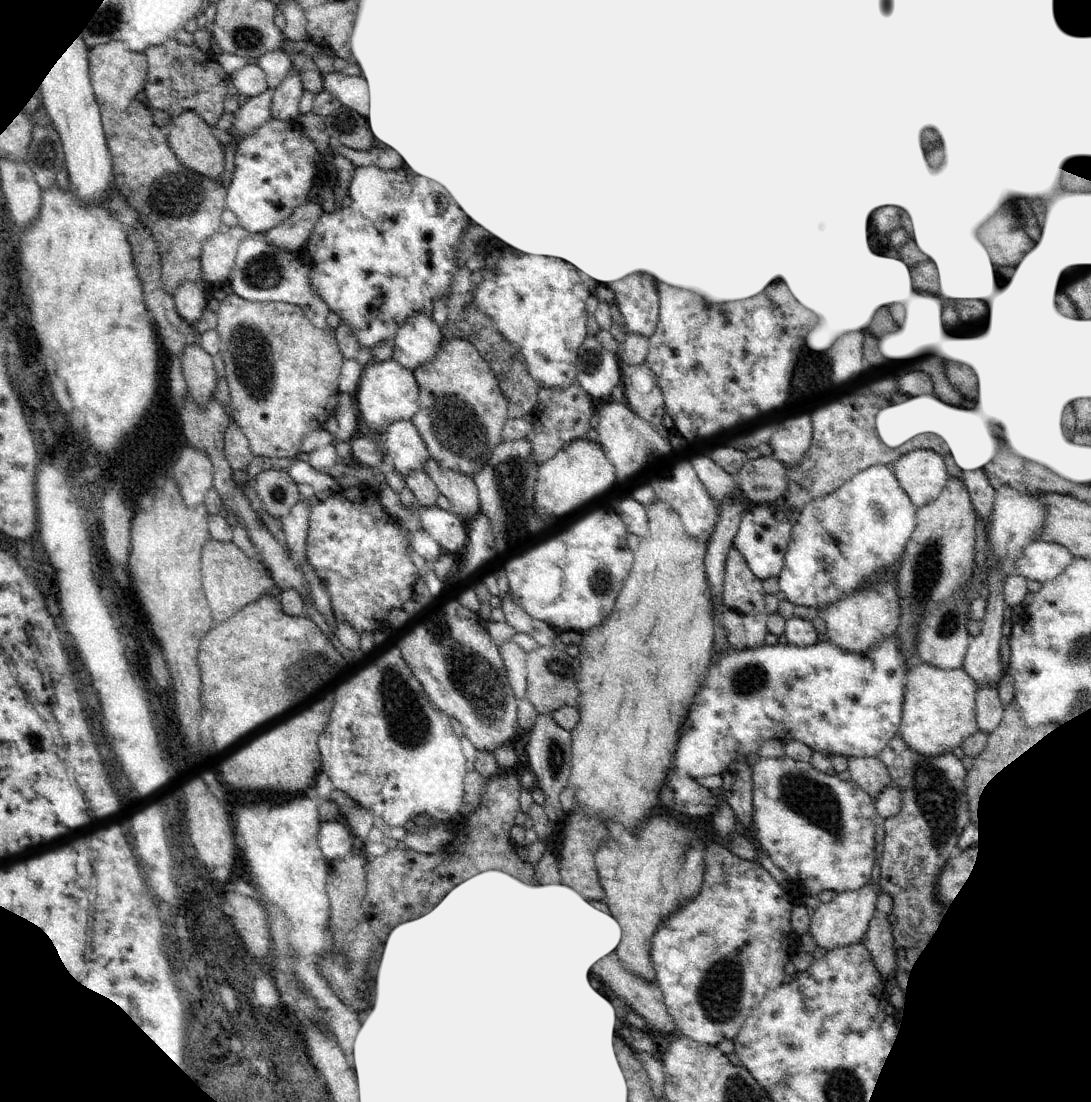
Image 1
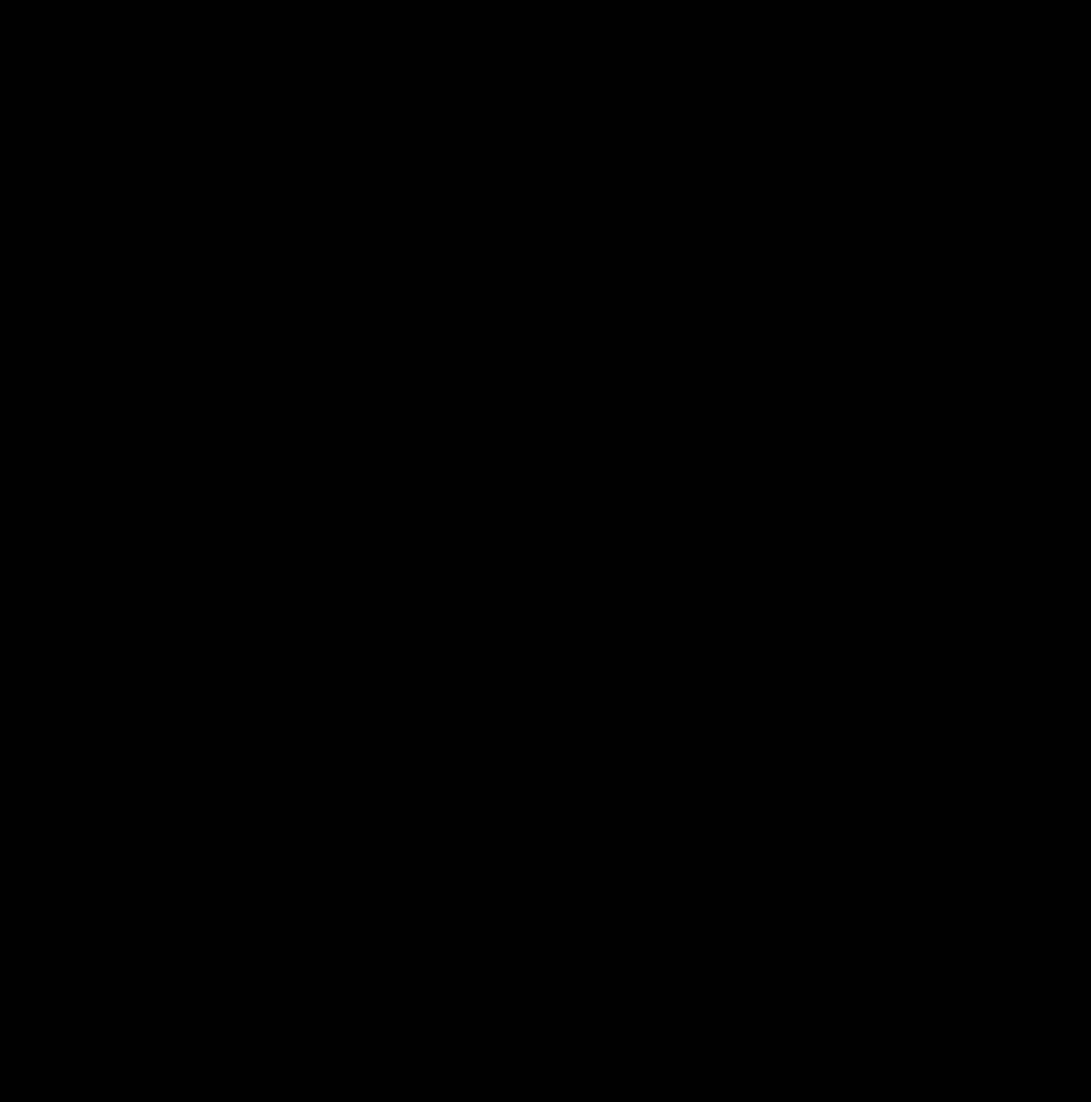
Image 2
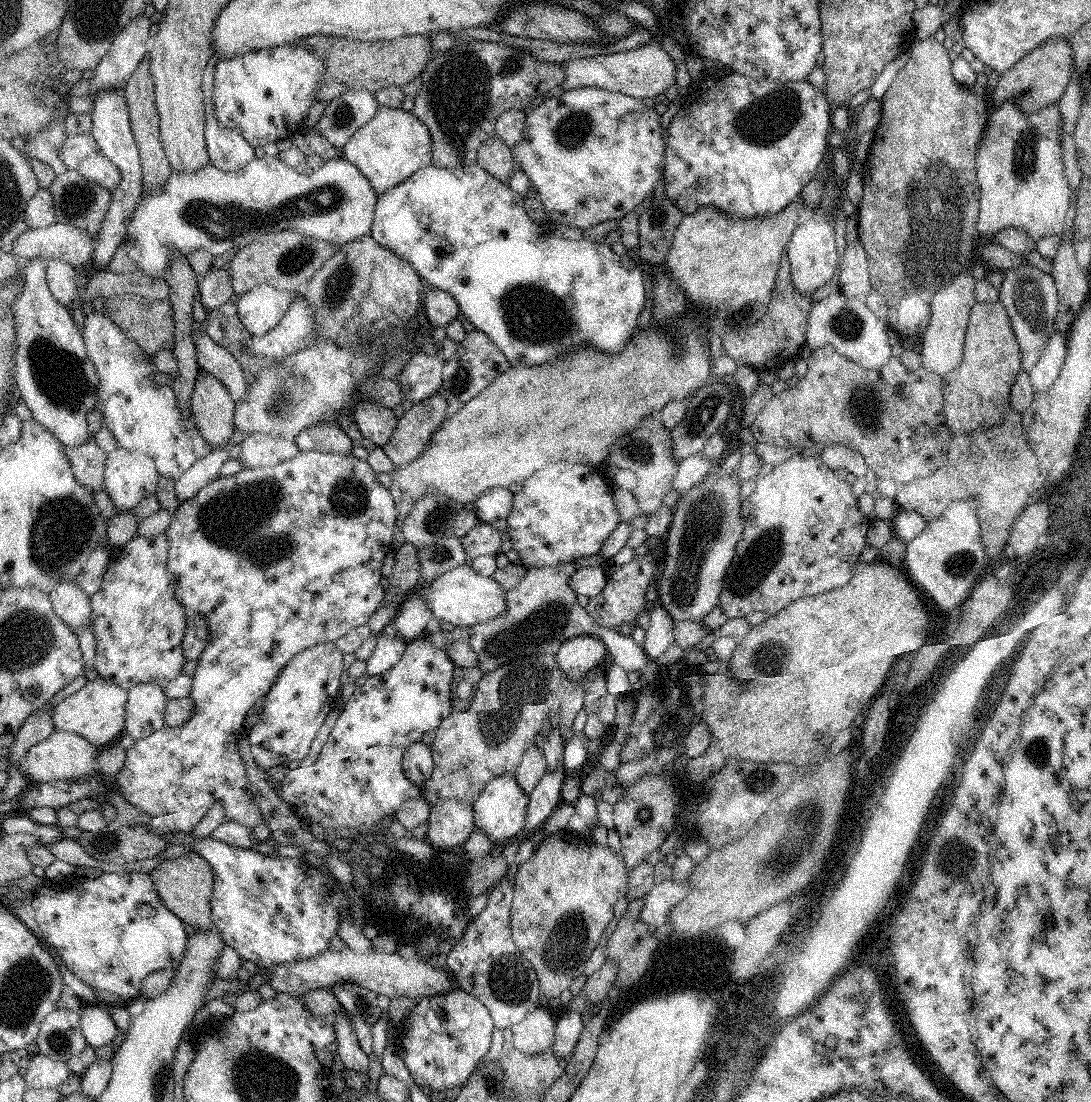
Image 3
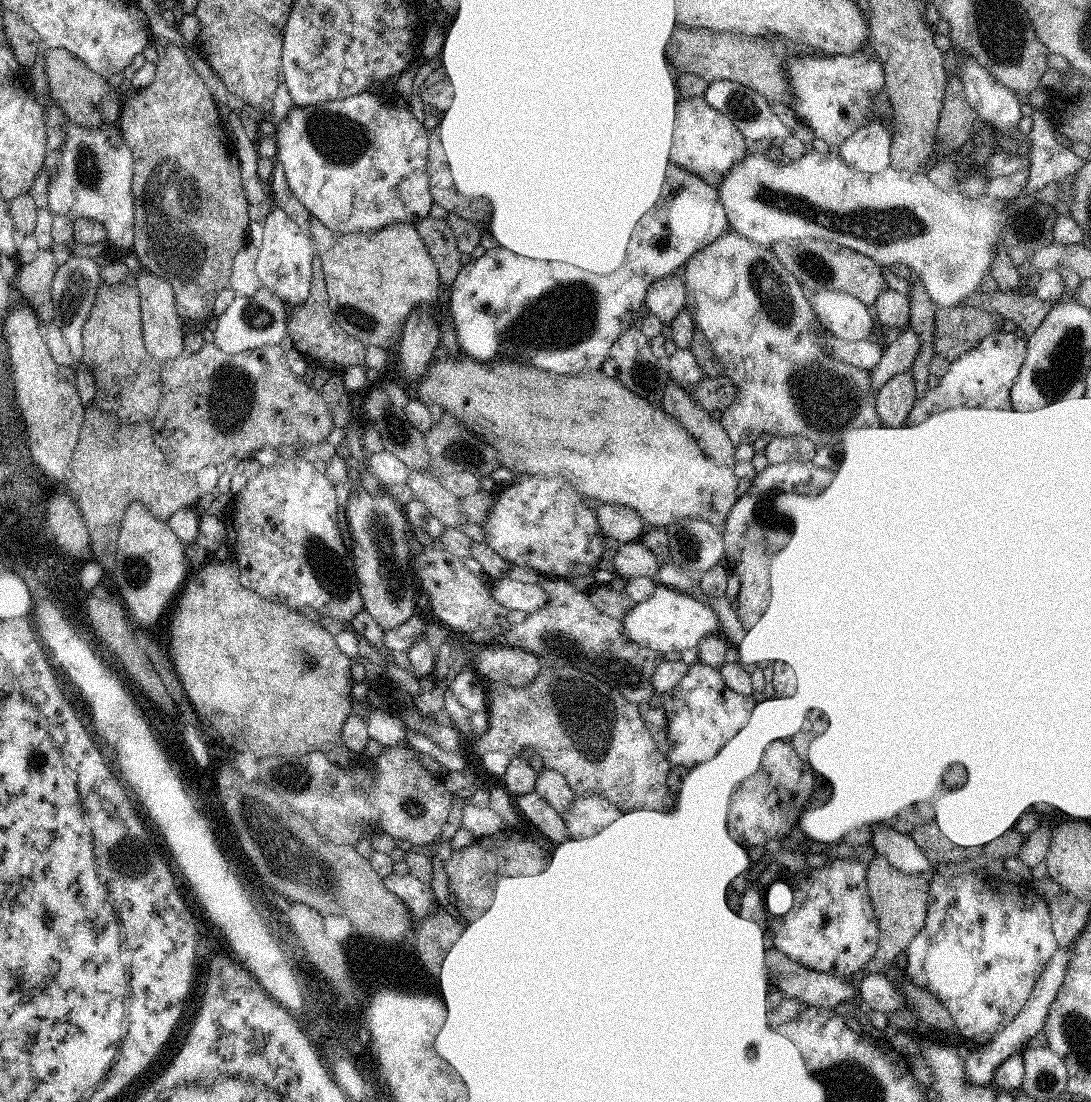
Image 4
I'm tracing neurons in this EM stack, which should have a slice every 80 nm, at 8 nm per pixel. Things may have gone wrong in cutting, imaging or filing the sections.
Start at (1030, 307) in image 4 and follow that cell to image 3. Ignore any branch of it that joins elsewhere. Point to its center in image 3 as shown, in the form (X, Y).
(105, 284)

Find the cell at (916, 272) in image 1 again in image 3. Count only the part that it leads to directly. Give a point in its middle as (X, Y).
(88, 465)

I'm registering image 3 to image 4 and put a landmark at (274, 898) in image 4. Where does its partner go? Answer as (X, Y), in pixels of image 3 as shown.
(798, 907)

